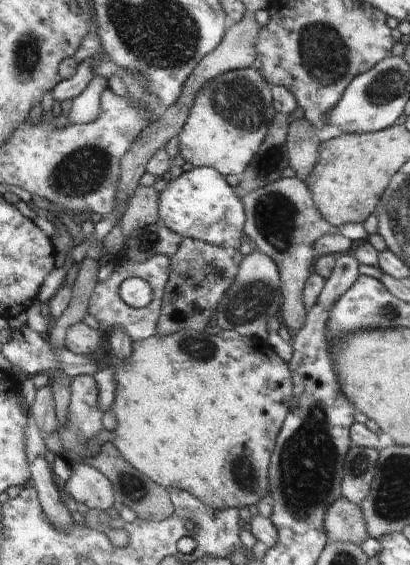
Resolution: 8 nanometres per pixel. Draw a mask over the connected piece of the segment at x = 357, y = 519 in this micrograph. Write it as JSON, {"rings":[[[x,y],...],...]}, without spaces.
{"rings":[[[343,497],[329,506],[324,527],[329,541],[333,542],[361,545],[370,537],[363,509]]]}

